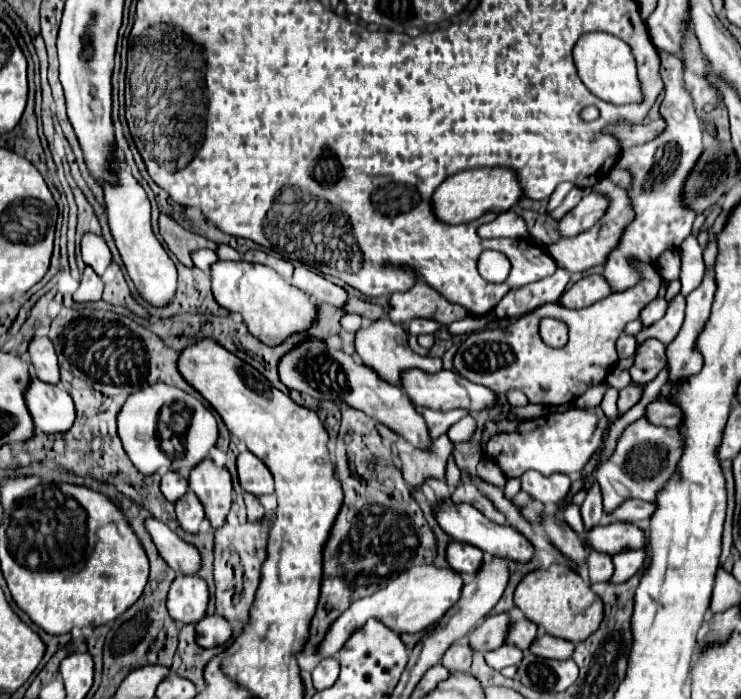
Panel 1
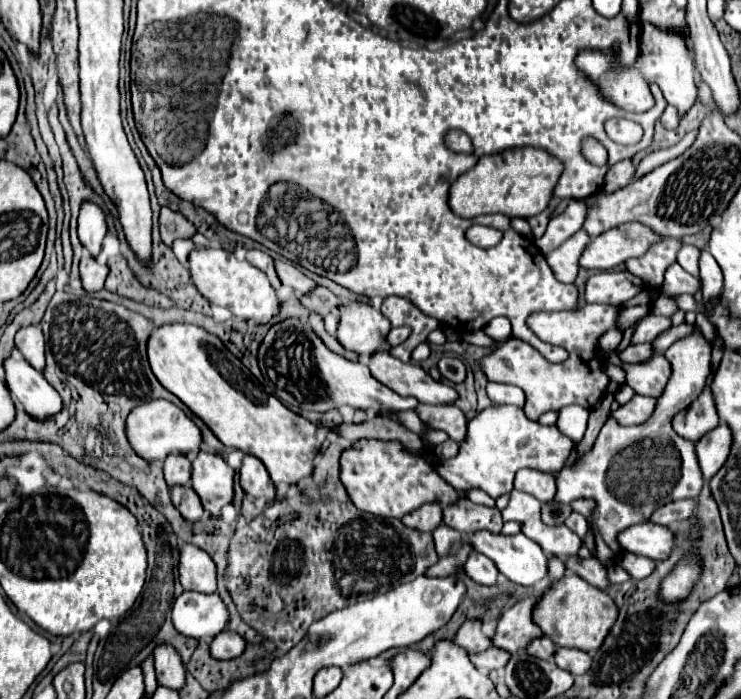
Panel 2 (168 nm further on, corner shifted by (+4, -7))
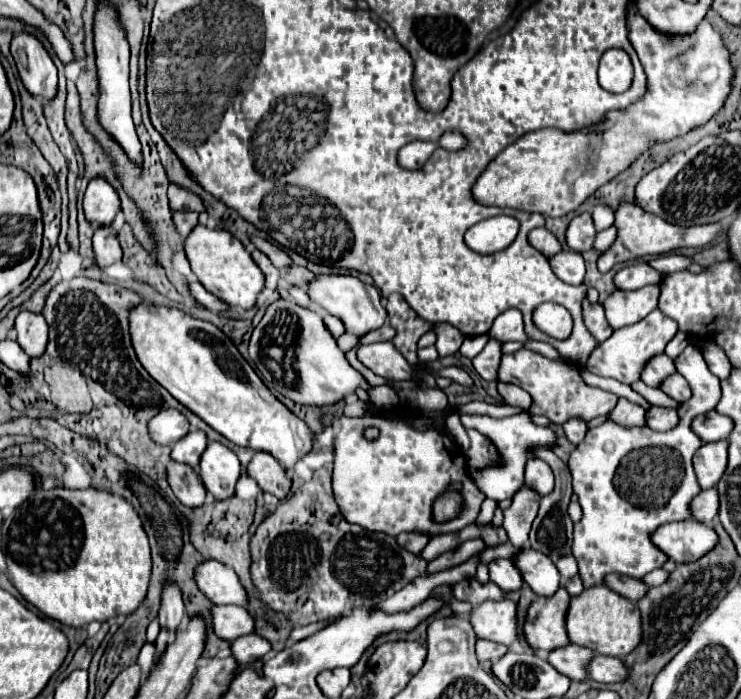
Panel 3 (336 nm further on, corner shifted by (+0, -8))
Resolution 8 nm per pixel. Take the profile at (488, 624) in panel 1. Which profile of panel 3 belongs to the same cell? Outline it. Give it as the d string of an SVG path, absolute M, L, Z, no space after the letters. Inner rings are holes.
M564 586L558 588L554 596L538 596L526 610L524 620L524 638L532 650L548 652L556 646L566 646L564 614L570 602L570 594Z

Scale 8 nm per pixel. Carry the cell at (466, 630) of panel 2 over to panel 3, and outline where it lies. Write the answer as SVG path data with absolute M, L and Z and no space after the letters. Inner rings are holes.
M486 600L474 606L470 624L478 638L510 646L516 640L516 604L512 600Z

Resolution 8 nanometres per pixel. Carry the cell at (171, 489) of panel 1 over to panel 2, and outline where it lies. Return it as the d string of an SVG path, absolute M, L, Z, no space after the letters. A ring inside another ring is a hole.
M172 455L164 461L164 477L168 485L184 485L190 481L190 459L184 455Z

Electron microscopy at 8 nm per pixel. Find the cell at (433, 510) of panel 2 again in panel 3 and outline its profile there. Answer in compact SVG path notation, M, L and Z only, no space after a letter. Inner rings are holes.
M404 532L398 536L400 546L408 546L408 550L412 550L412 552L422 552L424 546L428 544L428 540L430 540L430 536L422 534L422 532Z

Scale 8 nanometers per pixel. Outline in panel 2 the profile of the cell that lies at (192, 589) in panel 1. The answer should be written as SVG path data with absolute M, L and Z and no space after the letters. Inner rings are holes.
M184 591L174 603L172 621L182 635L202 639L216 637L218 633L228 629L230 613L218 593L206 595Z

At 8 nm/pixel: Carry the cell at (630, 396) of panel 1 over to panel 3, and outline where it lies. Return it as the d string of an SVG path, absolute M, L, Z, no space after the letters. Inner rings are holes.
M650 406L646 410L646 426L658 432L670 430L672 426L676 426L676 410L664 406Z

